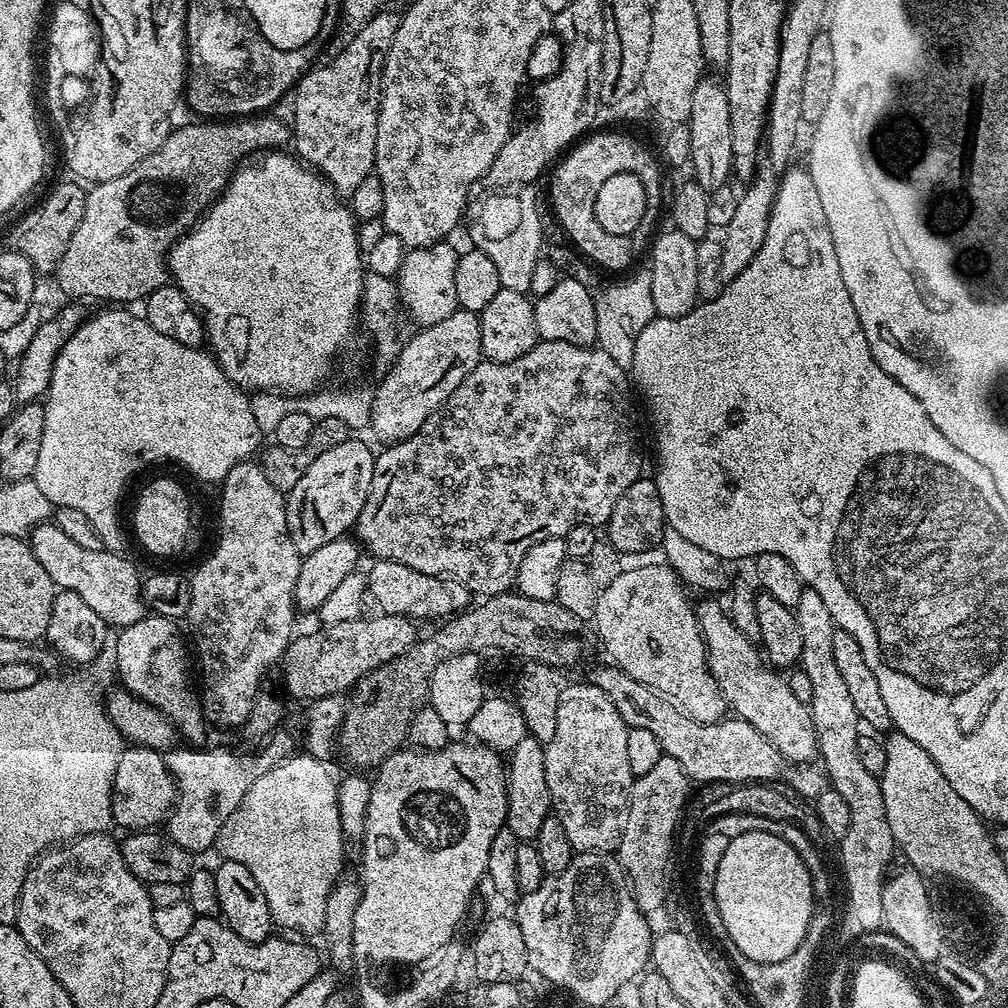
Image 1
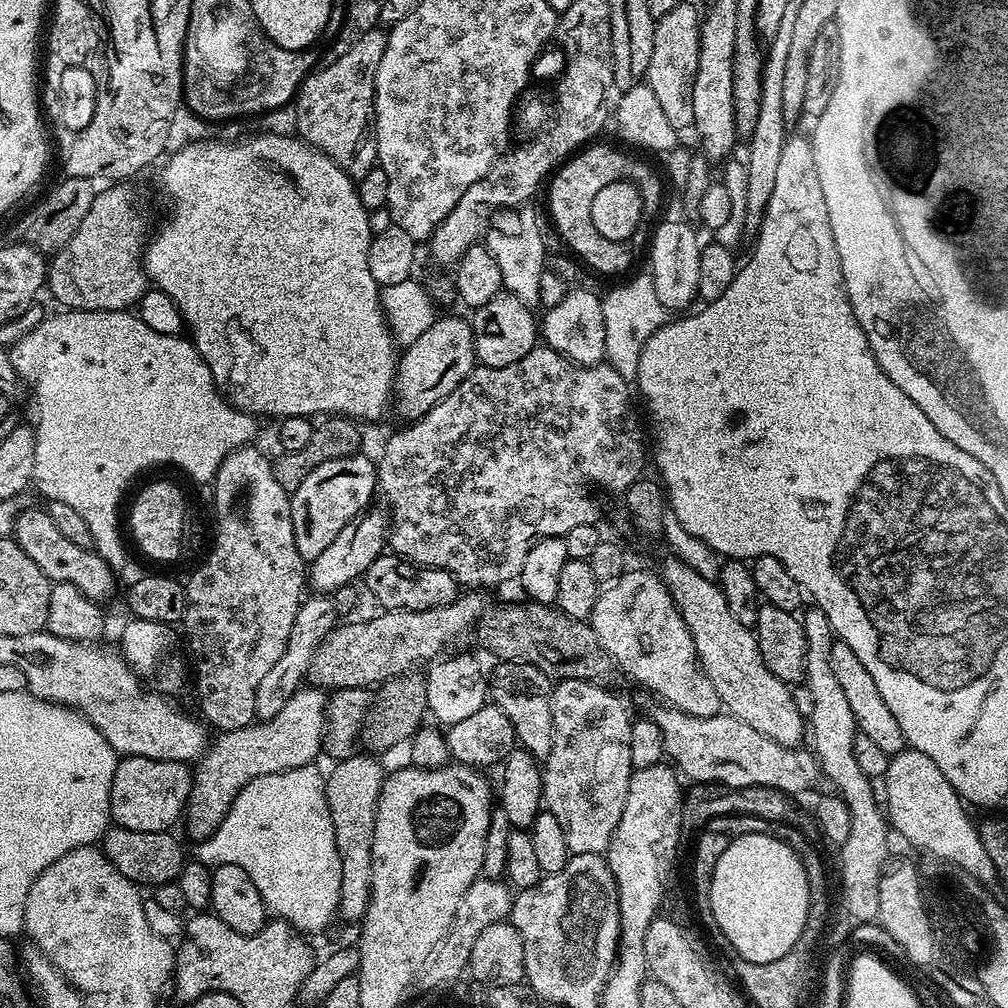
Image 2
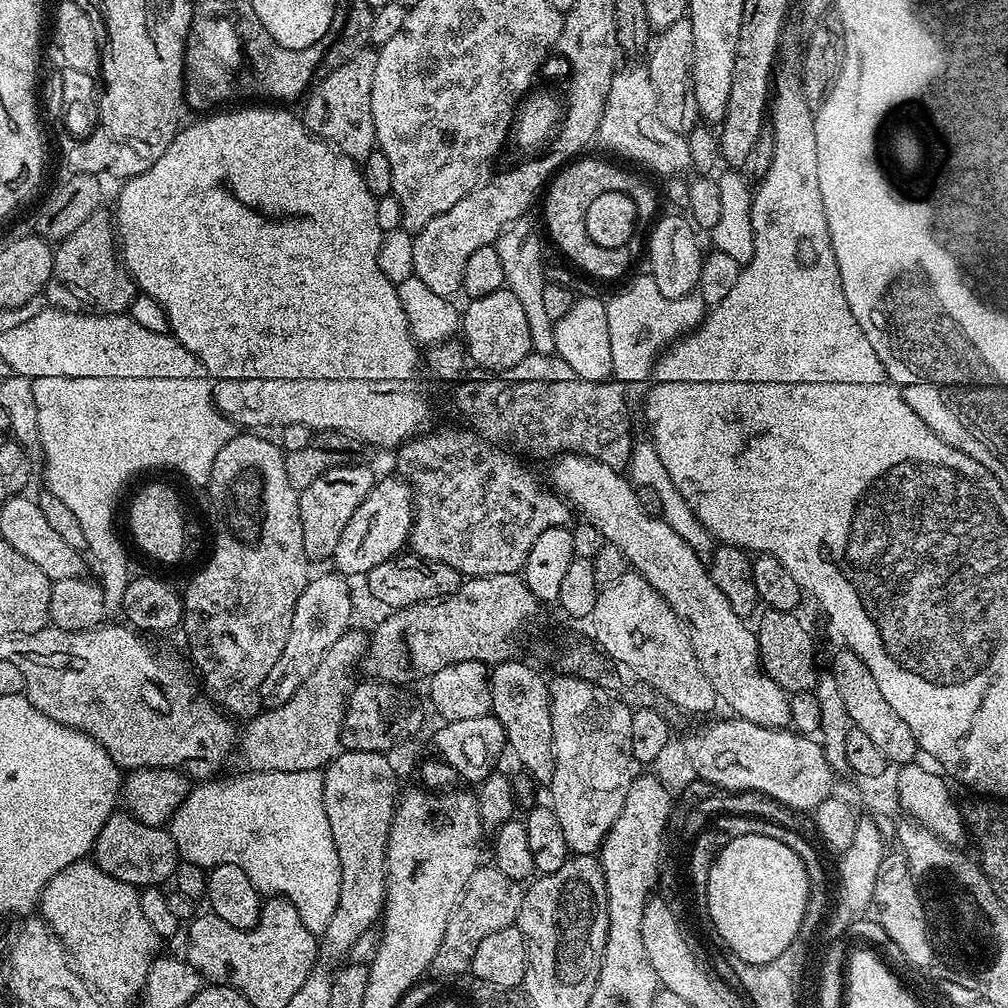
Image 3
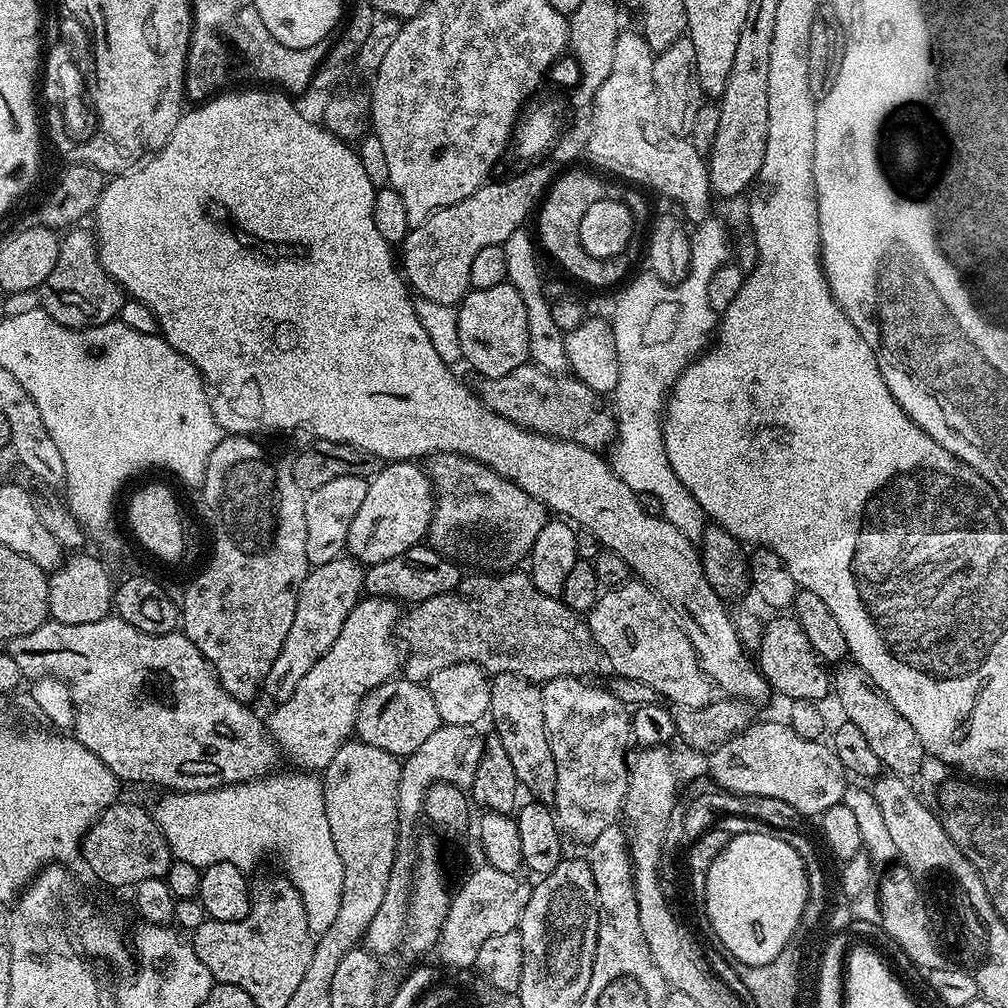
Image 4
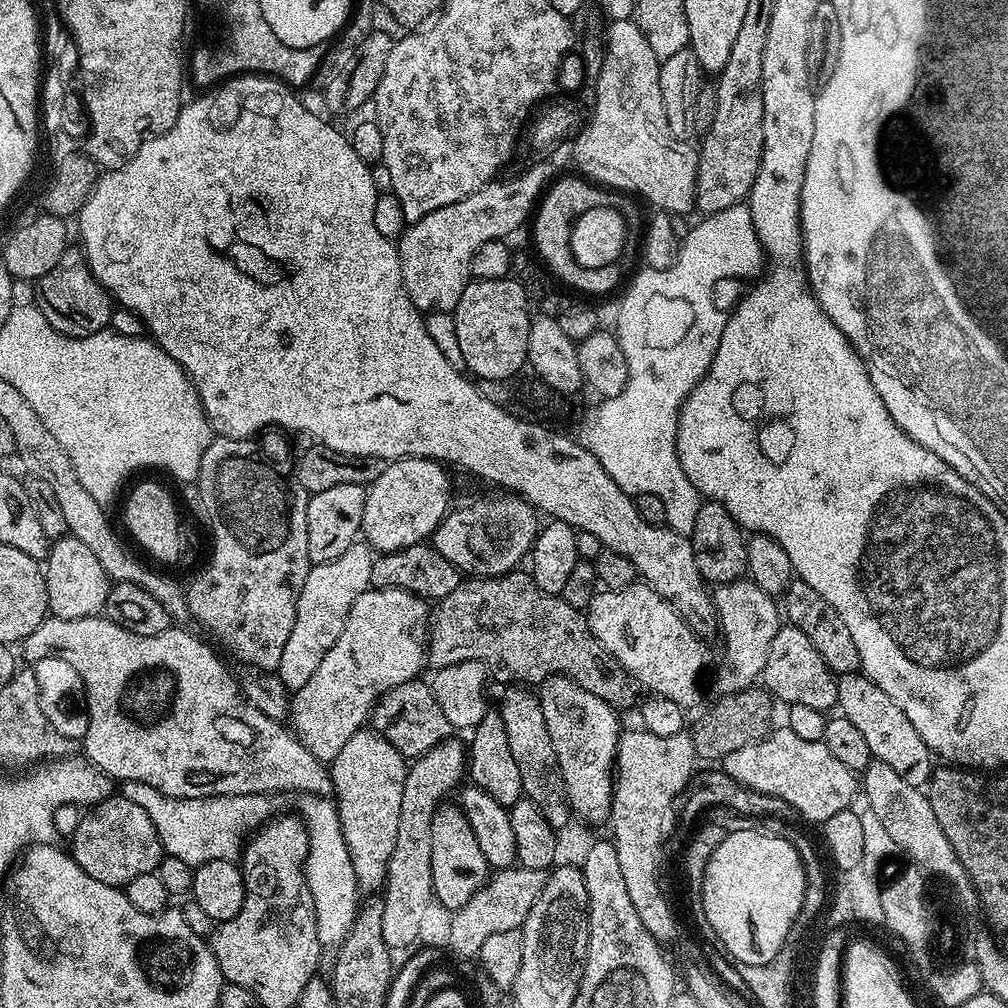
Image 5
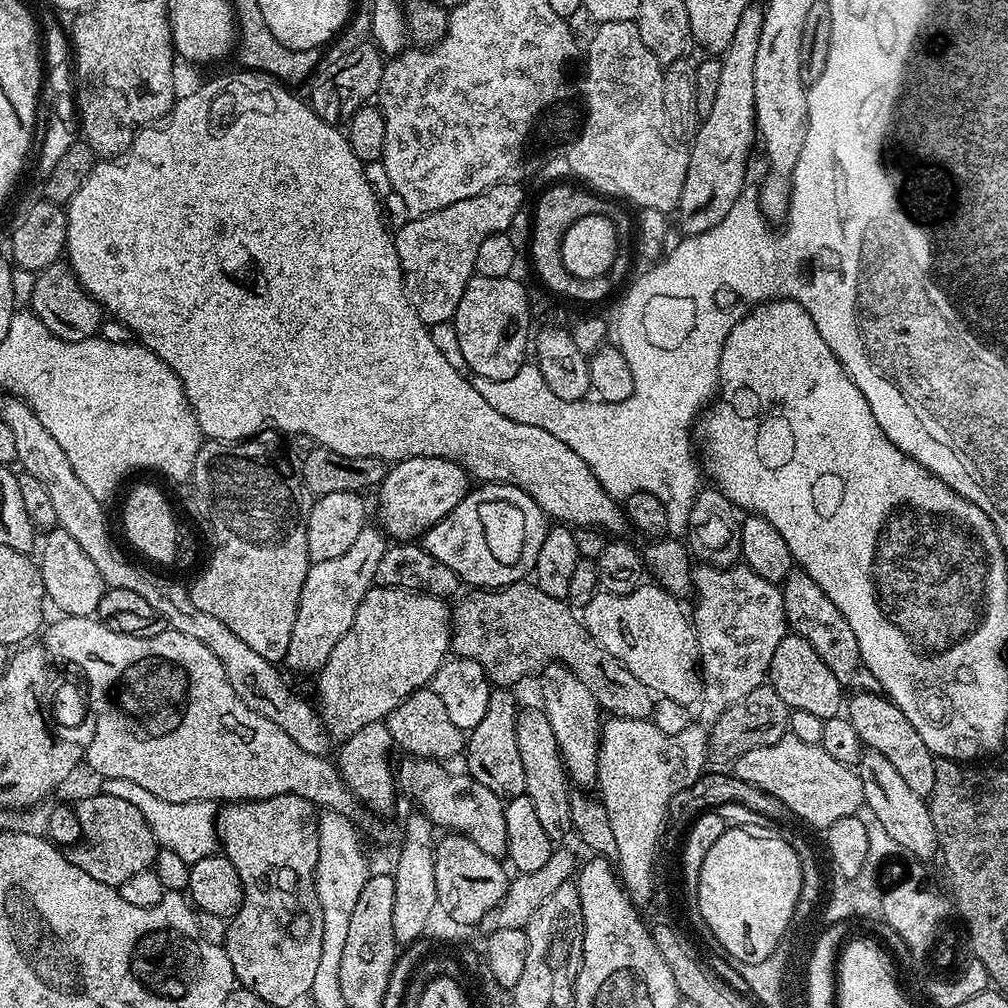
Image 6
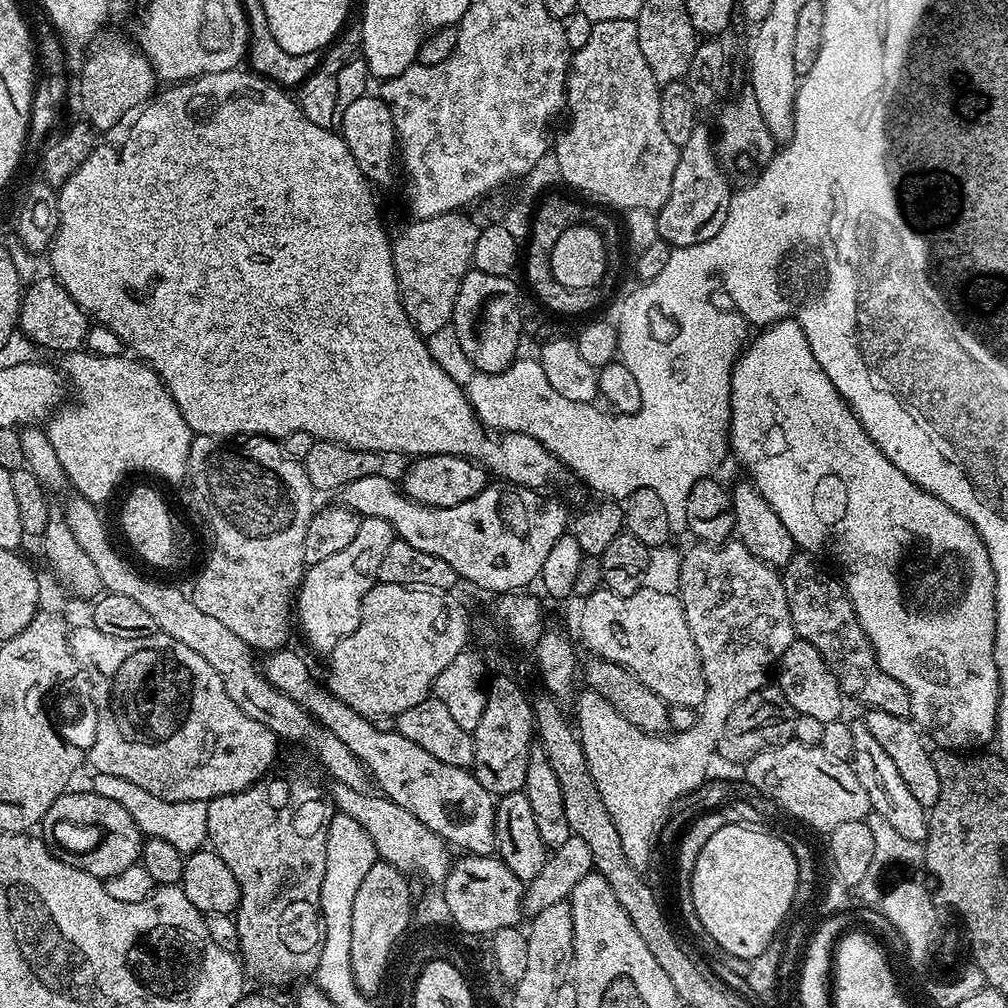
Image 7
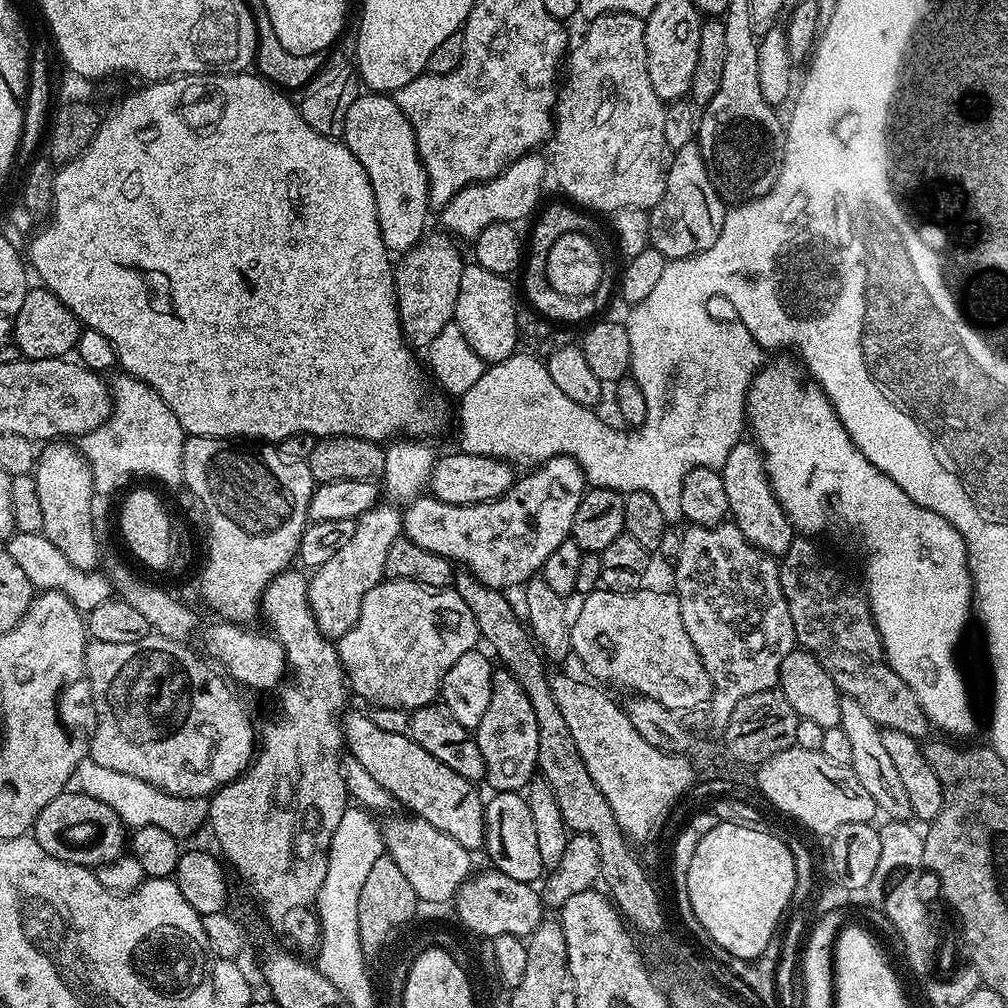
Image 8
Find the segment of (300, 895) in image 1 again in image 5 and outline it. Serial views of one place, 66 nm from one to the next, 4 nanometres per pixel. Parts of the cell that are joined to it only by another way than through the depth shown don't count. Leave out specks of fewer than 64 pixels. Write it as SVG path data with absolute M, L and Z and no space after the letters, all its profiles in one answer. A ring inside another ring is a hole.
M129 783L123 785L122 795L130 798L130 802L138 802L138 806L150 814L150 822L154 822L165 853L193 866L215 860L235 861L241 855L245 837L255 833L274 812L268 796L207 796L179 800L154 790L154 786ZM301 795L299 815L308 831L308 857L304 859L304 877L314 898L316 925L321 949L335 950L346 938L356 917L358 889L354 878L354 862L350 862L350 850L346 838L342 838L342 826L335 803L326 796Z

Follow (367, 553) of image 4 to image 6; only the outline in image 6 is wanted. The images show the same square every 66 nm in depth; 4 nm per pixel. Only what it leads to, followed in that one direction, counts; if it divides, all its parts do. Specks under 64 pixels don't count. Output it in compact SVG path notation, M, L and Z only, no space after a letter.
M415 456L395 461L378 486L380 492L379 527L393 541L408 542L419 537L431 524L437 524L470 490L470 477L461 464L433 456Z

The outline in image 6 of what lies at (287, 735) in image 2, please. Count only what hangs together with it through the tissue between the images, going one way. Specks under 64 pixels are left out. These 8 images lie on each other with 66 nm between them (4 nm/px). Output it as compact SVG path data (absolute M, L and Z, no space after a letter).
M373 586L364 595L350 630L346 630L338 646L330 650L330 658L326 658L315 677L316 692L320 695L320 718L333 737L347 738L367 723L383 721L406 698L410 698L410 694L431 685L434 674L450 656L452 608L444 604L447 603L439 596L408 592L404 588Z

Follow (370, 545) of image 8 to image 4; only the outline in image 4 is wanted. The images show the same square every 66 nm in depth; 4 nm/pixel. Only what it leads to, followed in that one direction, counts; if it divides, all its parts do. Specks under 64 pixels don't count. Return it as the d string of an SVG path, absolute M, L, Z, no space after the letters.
M345 554L334 562L326 562L322 566L312 568L308 577L302 582L298 602L294 610L294 623L290 625L290 634L286 634L286 642L282 642L282 650L278 650L278 658L274 658L274 666L270 666L270 674L262 681L263 691L279 702L290 698L298 687L298 682L306 678L310 666L334 646L334 638L342 630L342 622L354 610L356 601L364 592L364 573L359 560L353 560Z

